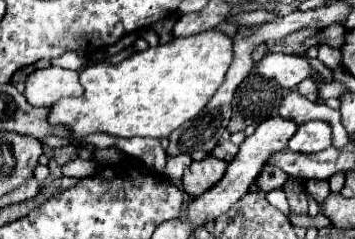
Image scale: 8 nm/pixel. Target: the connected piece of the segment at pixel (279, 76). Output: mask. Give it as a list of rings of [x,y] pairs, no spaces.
[[[283,53],[265,55],[263,61],[257,63],[257,71],[263,77],[275,79],[283,87],[295,87],[303,79],[311,79],[317,85],[323,83],[321,73],[313,69],[309,61],[301,55],[283,55]]]

